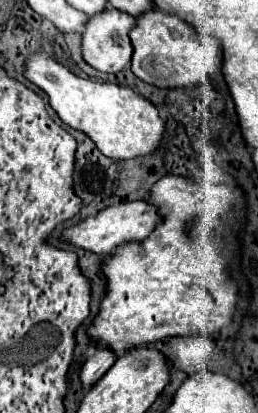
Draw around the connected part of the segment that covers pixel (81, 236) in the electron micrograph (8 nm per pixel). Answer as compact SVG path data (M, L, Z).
M137 200L137 202L125 202L117 206L109 206L103 212L83 220L81 224L69 228L63 232L63 238L79 248L85 248L95 254L111 254L115 248L127 244L129 240L145 240L161 222L159 208L153 208L151 202Z

